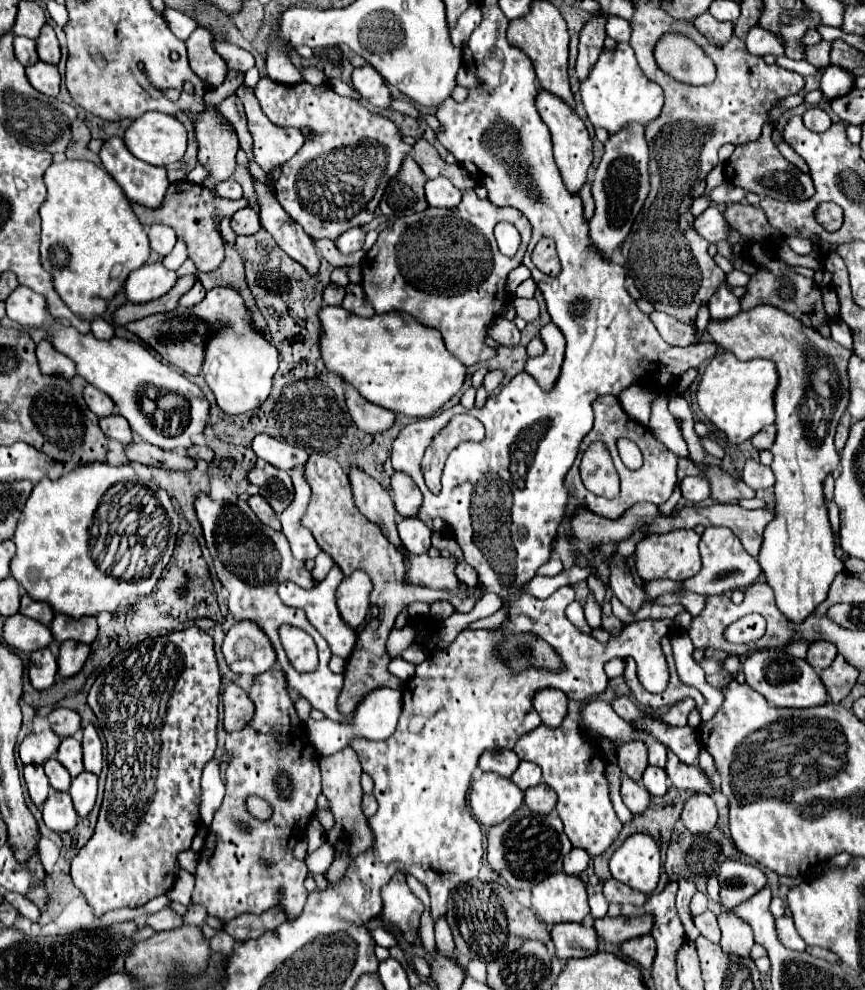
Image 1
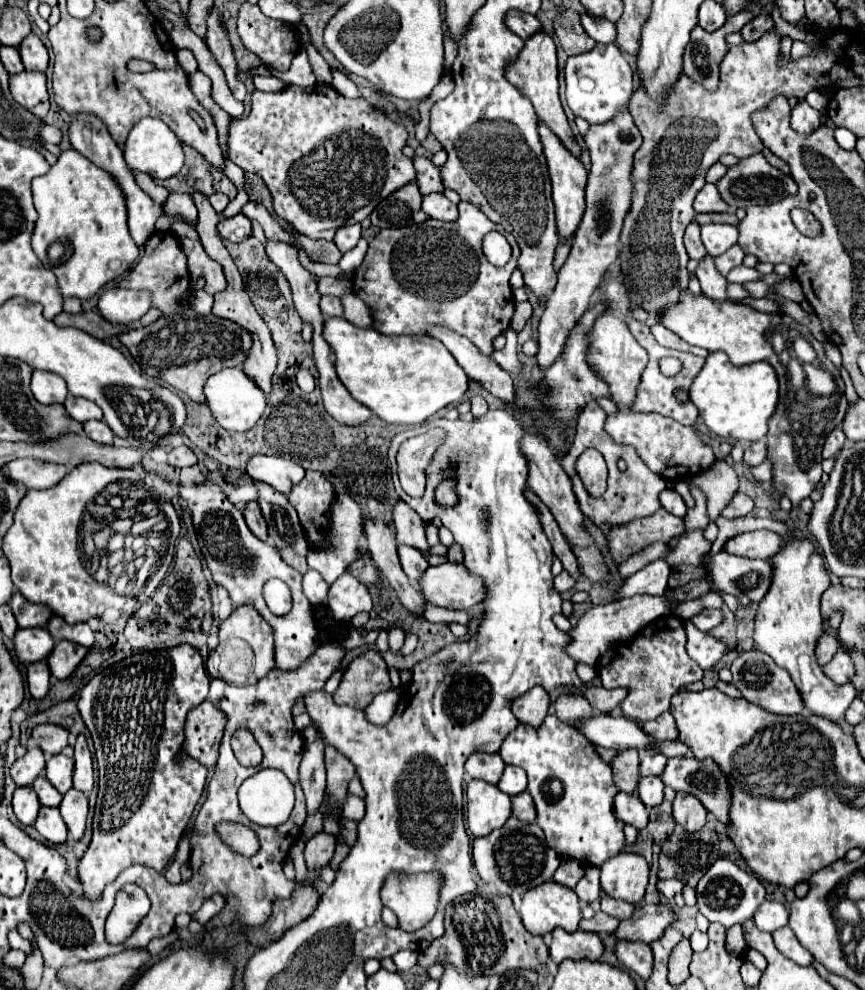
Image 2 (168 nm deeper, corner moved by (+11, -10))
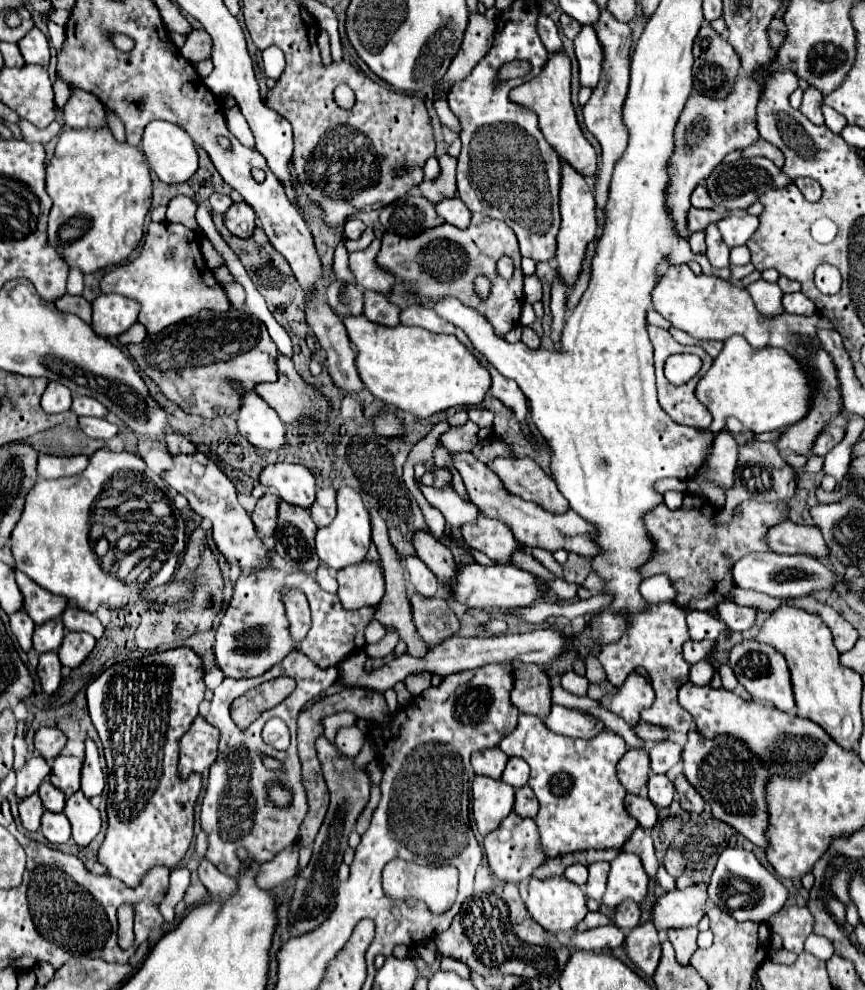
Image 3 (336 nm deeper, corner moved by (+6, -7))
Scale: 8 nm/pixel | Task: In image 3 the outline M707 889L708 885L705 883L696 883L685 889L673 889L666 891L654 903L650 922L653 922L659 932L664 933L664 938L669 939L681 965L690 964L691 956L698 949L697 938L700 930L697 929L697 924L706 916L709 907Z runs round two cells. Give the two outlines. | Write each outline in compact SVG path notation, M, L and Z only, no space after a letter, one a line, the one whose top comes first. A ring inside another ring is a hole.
M696 883L685 889L666 891L654 903L650 922L661 933L669 928L697 926L709 907L707 889L707 884Z
M697 926L669 928L665 931L664 938L669 939L669 942L673 945L679 964L690 964L691 956L693 956L693 953L698 949L698 932L700 932L700 930L697 929Z

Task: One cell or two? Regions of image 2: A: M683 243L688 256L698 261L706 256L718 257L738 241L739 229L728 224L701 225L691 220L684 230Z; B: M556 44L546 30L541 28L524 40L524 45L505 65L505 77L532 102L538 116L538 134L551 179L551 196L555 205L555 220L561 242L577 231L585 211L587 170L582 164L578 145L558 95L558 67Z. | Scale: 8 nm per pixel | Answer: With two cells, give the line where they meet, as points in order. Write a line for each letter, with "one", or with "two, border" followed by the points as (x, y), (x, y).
A: two, border (701, 226), (700, 239), (708, 255)
B: two, border (539, 122), (543, 123), (579, 158)

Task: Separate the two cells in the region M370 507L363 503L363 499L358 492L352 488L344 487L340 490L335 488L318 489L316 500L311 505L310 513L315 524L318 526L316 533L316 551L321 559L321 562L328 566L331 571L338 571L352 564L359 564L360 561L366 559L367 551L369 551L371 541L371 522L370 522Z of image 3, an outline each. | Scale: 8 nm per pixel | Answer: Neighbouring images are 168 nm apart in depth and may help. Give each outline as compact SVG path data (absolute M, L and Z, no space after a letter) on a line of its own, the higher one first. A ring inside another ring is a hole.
M335 488L318 489L316 500L311 505L310 513L318 527L328 526L337 514Z
M344 487L336 490L337 514L328 526L318 527L316 551L321 562L331 571L338 571L366 559L371 541L370 507L363 503L358 492Z

